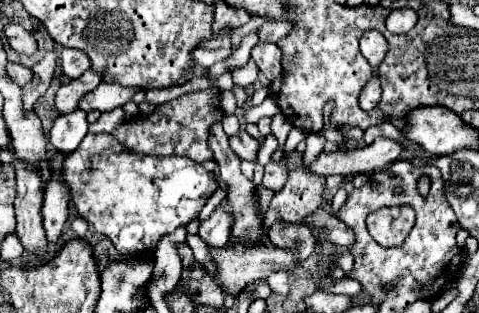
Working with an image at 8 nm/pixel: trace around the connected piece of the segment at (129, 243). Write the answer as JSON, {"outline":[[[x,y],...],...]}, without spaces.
{"outline":[[[88,133],[62,167],[78,215],[108,237],[118,253],[130,255],[156,249],[156,243],[176,227],[198,217],[218,183],[210,171],[188,157],[138,155],[120,145],[110,133]]]}

